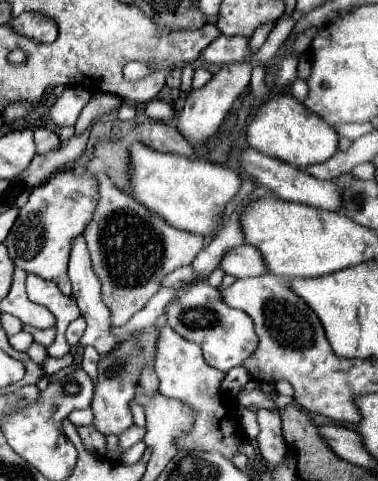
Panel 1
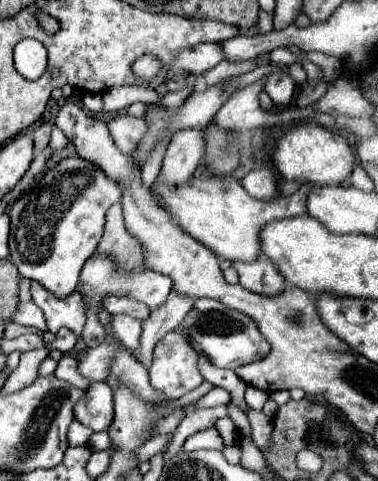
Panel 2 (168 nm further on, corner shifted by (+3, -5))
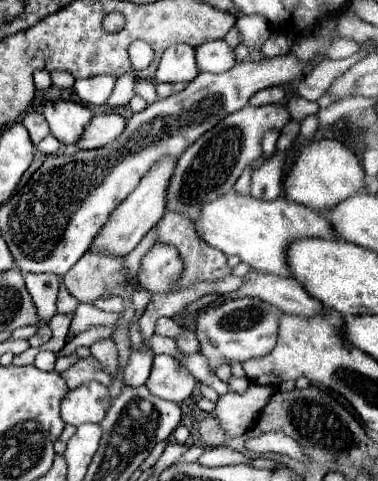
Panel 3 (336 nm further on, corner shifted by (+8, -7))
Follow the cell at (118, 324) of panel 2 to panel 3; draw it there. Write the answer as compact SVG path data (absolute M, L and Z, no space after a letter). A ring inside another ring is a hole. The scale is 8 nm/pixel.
M78 304L76 308L76 316L72 320L72 330L76 334L88 330L90 326L98 326L98 324L104 324L104 326L110 326L112 330L116 328L118 324L118 314L112 316L110 312L96 312L96 308L92 308L92 304Z

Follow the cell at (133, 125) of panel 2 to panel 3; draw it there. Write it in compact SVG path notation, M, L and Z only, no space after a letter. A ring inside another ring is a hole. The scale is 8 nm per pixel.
M102 114L102 116L94 116L88 126L84 128L84 134L80 136L80 140L76 142L78 150L88 150L88 148L100 148L104 144L108 144L110 140L114 140L116 136L120 136L120 132L124 130L126 120L118 114Z

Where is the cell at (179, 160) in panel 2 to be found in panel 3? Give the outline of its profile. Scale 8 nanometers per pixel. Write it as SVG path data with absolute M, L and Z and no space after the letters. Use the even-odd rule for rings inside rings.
M162 160L160 164L156 164L156 168L152 168L148 178L144 178L138 184L138 188L130 192L128 198L122 200L118 208L110 214L104 228L98 232L96 240L92 242L90 252L122 258L122 256L128 256L138 246L138 242L148 234L150 228L158 224L160 216L164 216L166 212L164 210L164 188L168 184L168 176L172 176L172 166L176 166L176 160Z

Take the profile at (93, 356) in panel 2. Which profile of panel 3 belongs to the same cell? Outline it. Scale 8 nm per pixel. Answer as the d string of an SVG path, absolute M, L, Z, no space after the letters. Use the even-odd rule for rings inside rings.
M146 348L140 350L140 352L134 352L132 350L132 356L130 356L130 362L124 370L124 378L126 378L126 386L132 386L132 388L138 388L138 386L144 386L146 380L148 380L148 374L150 374L150 368L152 368L152 350Z

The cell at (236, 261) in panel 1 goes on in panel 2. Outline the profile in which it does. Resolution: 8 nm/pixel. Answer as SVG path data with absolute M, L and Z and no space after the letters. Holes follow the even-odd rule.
M259 256L253 262L233 262L233 268L239 274L239 284L247 290L259 294L279 294L285 288L285 280L281 280L273 262L265 256Z

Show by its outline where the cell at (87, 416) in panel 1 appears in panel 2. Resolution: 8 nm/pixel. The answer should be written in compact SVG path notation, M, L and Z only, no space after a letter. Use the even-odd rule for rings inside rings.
M73 422L69 426L69 446L75 446L75 444L85 444L89 438L91 438L91 430L87 426L83 426L81 422Z

